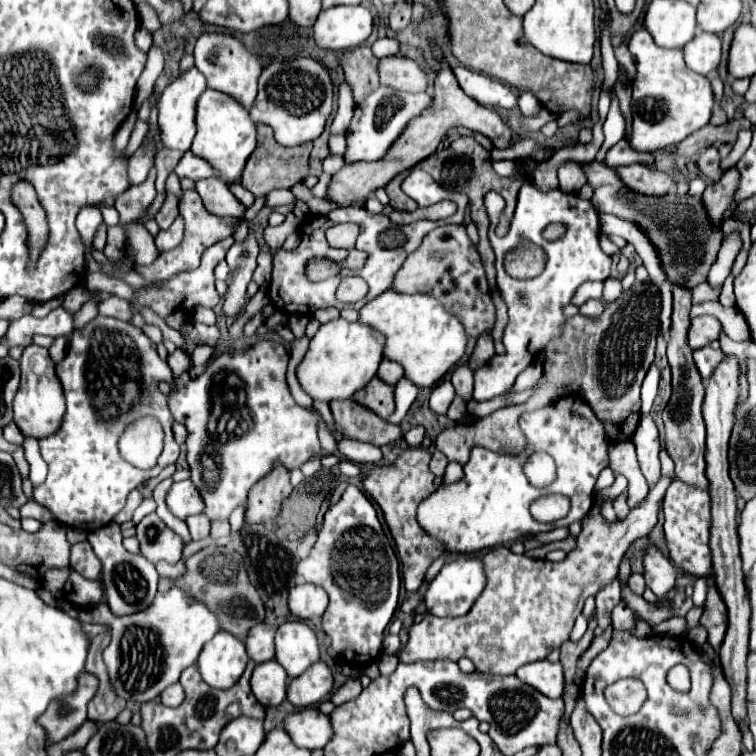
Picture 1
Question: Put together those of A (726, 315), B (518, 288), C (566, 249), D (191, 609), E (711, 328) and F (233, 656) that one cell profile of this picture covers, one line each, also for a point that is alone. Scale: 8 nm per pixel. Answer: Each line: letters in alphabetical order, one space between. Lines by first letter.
A
B C
D
E
F

